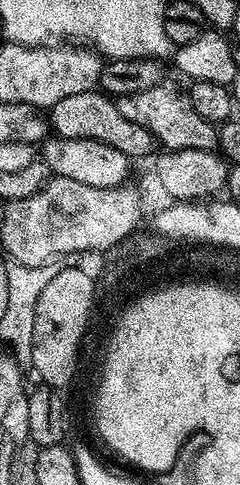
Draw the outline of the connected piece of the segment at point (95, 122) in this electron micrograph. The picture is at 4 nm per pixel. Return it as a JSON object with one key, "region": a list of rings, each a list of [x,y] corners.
{"region":[[[93,89],[86,93],[73,93],[63,101],[58,101],[58,105],[50,109],[50,127],[62,139],[102,141],[118,149],[118,153],[122,153],[129,161],[144,159],[148,154],[151,156],[158,147],[156,137],[150,133],[150,129],[142,125],[134,125],[134,121],[126,121],[126,117],[118,113],[115,98],[109,97],[100,89]]]}

